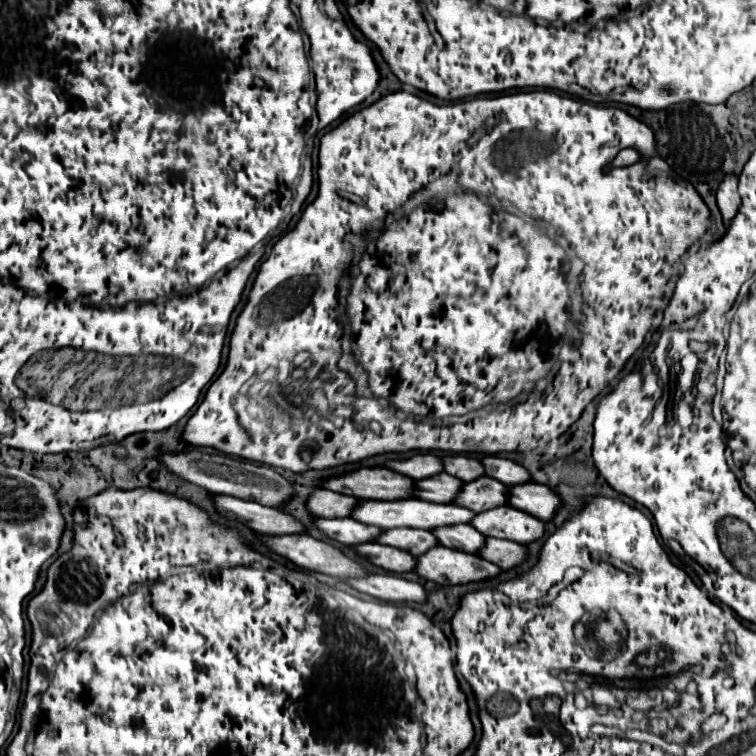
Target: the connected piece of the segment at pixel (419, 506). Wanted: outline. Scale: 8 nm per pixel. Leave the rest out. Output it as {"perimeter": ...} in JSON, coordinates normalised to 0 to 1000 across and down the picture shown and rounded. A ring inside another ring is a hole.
{"perimeter":[[[542,660],[542,663],[476,663],[471,671],[468,684],[476,692],[497,694],[505,700],[524,700],[524,697],[542,697],[542,700],[579,700],[593,694],[608,694],[608,692],[624,692],[630,679],[622,673],[614,673],[608,668],[582,668],[582,665],[566,665],[558,660]]]}

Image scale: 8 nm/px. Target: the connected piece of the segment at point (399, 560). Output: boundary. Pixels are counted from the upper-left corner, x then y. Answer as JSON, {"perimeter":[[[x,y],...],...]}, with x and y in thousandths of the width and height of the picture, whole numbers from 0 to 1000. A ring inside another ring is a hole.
{"perimeter":[[[487,718],[487,721],[474,721],[471,729],[476,734],[484,734],[495,747],[519,755],[519,758],[540,758],[550,755],[550,737],[545,737],[537,729],[529,729],[524,724],[503,721],[503,718]]]}

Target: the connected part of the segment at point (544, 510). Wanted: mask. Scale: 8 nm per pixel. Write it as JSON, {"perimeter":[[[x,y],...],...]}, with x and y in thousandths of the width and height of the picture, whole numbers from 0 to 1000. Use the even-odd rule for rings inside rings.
{"perimeter":[[[714,639],[675,644],[672,665],[717,689],[730,689],[733,681],[743,673],[743,660],[725,642],[714,642]]]}

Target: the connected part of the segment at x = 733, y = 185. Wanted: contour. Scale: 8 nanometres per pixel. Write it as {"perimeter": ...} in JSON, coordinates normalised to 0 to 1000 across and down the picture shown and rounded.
{"perimeter":[[[963,231],[955,239],[955,245],[952,245],[950,255],[947,255],[947,263],[950,263],[950,276],[955,282],[955,292],[963,300],[966,292],[971,290],[971,284],[976,282],[974,274],[981,271],[979,258],[976,258],[976,237],[971,231]]]}

